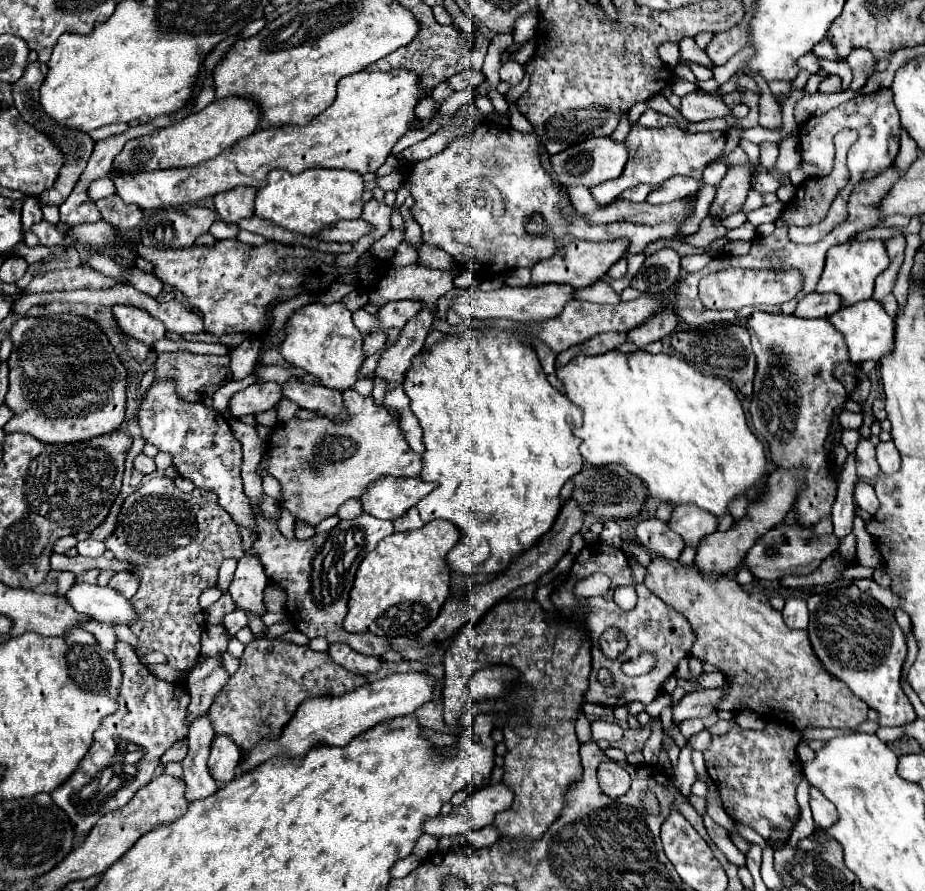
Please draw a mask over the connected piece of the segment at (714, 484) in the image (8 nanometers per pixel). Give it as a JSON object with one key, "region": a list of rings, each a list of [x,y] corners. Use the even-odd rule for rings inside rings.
{"region":[[[609,351],[609,353],[603,353],[603,355],[595,355],[595,357],[583,357],[583,355],[579,355],[573,361],[569,361],[569,365],[557,369],[557,377],[565,385],[569,401],[583,409],[583,425],[573,431],[577,437],[583,439],[583,443],[579,447],[583,459],[587,459],[591,465],[611,465],[611,463],[623,465],[629,473],[633,473],[635,477],[639,477],[645,483],[645,487],[647,487],[647,499],[655,499],[659,503],[671,503],[671,505],[687,505],[687,503],[693,503],[693,505],[697,505],[697,507],[713,513],[715,517],[723,517],[729,511],[729,503],[733,499],[741,497],[741,495],[749,495],[751,489],[759,487],[759,481],[767,473],[765,447],[751,433],[751,429],[747,425],[747,419],[745,419],[745,411],[741,407],[741,401],[739,401],[737,393],[727,385],[725,380],[710,375],[708,377],[707,375],[701,375],[700,371],[691,369],[691,365],[685,363],[679,357],[665,355],[665,353],[651,355],[647,351],[633,351],[633,353]]]}

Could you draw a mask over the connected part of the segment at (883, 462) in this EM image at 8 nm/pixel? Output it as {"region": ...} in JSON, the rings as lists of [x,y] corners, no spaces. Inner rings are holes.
{"region":[[[893,441],[877,445],[877,461],[879,461],[879,467],[883,473],[895,473],[899,469],[901,457],[899,457],[899,451]]]}

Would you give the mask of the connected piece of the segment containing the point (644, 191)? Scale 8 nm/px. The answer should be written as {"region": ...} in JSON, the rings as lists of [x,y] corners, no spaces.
{"region":[[[637,185],[633,189],[629,189],[627,193],[623,193],[619,199],[629,199],[629,201],[645,201],[647,195],[655,189],[655,185]]]}

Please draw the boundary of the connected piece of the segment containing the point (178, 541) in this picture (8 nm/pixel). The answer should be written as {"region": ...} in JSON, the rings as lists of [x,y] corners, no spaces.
{"region":[[[153,477],[123,501],[115,531],[105,539],[105,545],[109,551],[113,551],[115,559],[135,565],[129,573],[139,579],[139,589],[131,597],[131,605],[137,613],[131,623],[131,631],[137,637],[135,655],[143,657],[147,653],[159,651],[165,655],[167,665],[175,667],[181,673],[189,673],[201,657],[201,633],[205,629],[199,595],[217,583],[217,571],[223,559],[239,559],[243,553],[233,517],[229,517],[229,513],[225,513],[225,509],[217,505],[215,493],[209,493],[205,489],[183,493],[169,477]]]}

